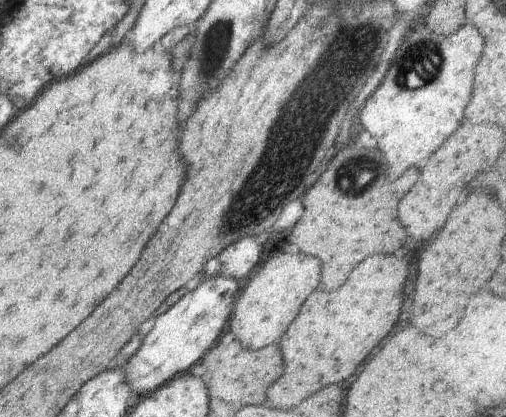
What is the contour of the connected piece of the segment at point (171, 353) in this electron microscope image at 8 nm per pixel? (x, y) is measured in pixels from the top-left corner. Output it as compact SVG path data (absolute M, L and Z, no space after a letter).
M216 275L194 291L188 291L168 311L155 317L152 330L144 337L142 347L124 366L126 383L134 396L142 398L150 391L156 391L168 383L174 375L189 371L190 366L197 364L205 354L214 347L220 333L229 326L230 317L236 303L236 293L243 286L240 279Z

